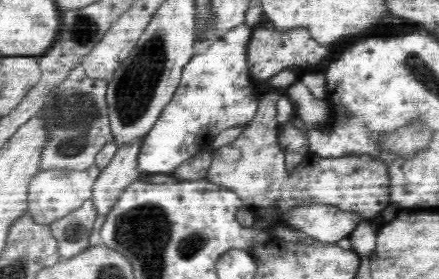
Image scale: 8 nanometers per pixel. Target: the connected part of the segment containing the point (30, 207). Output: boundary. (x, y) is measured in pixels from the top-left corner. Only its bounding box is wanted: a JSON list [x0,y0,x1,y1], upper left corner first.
[27,169,94,225]

